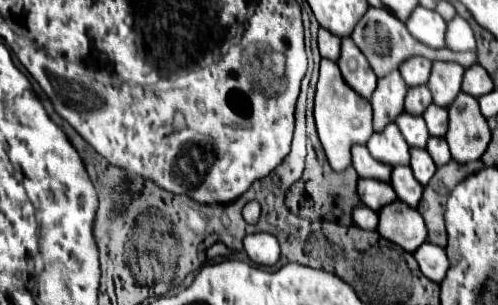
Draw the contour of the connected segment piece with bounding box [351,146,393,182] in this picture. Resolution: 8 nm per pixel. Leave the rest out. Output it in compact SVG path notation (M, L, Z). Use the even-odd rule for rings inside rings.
M353 146L351 148L351 156L353 156L353 168L357 170L357 174L361 178L373 178L373 180L381 180L381 182L389 182L391 180L391 166L383 164L379 160L375 160L367 146Z

